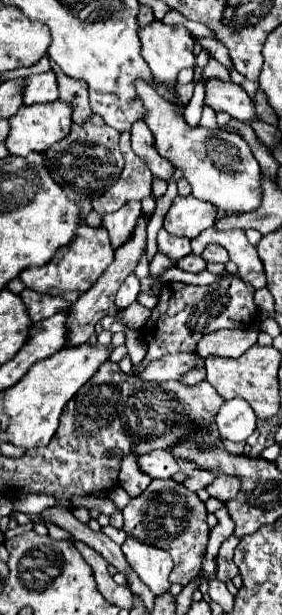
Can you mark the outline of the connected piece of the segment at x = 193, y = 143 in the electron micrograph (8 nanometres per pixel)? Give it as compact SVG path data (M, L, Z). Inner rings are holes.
M135 81L135 89L147 109L145 123L155 137L155 149L159 149L161 157L167 157L175 169L183 171L183 177L193 187L193 197L201 201L209 201L217 205L217 209L225 213L243 215L261 207L263 187L261 187L261 169L247 147L247 143L237 135L225 129L207 129L207 127L191 127L179 105L163 101L157 91L153 91L151 83Z

